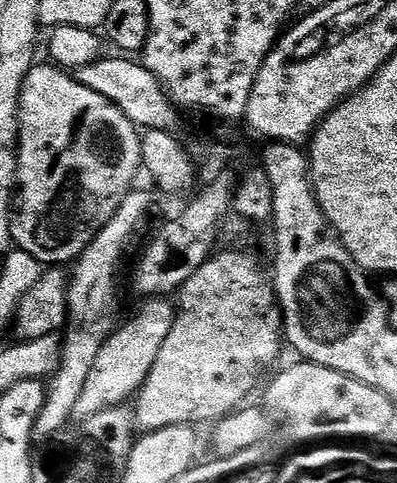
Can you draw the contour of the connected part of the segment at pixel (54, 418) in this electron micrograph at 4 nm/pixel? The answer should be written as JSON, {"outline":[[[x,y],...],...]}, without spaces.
{"outline":[[[138,189],[128,191],[125,198],[121,201],[117,213],[113,213],[113,217],[109,217],[107,224],[96,233],[93,241],[89,241],[89,245],[80,253],[79,258],[74,260],[73,268],[75,267],[75,272],[73,270],[70,272],[67,285],[68,320],[66,328],[61,335],[63,352],[61,353],[59,367],[56,368],[54,374],[50,376],[49,382],[46,384],[47,396],[45,397],[45,405],[41,405],[41,413],[35,422],[36,440],[50,440],[56,433],[62,431],[67,426],[75,412],[77,400],[81,397],[81,389],[85,385],[85,380],[89,377],[90,370],[93,369],[93,360],[97,358],[97,353],[101,350],[101,345],[105,345],[107,338],[115,332],[117,320],[120,318],[119,291],[115,288],[115,278],[119,275],[119,262],[122,261],[123,254],[127,251],[127,242],[130,241],[131,234],[138,229],[139,222],[146,217],[147,210],[150,207],[151,199],[145,192],[138,191]]]}

